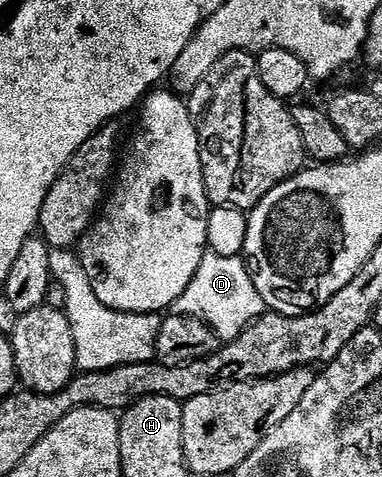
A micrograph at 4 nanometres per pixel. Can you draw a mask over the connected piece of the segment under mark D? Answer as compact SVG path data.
M211 252L205 253L202 264L195 272L186 292L170 308L172 314L203 322L219 341L232 342L252 322L255 322L266 307L253 286L251 274L241 257L226 259Z

